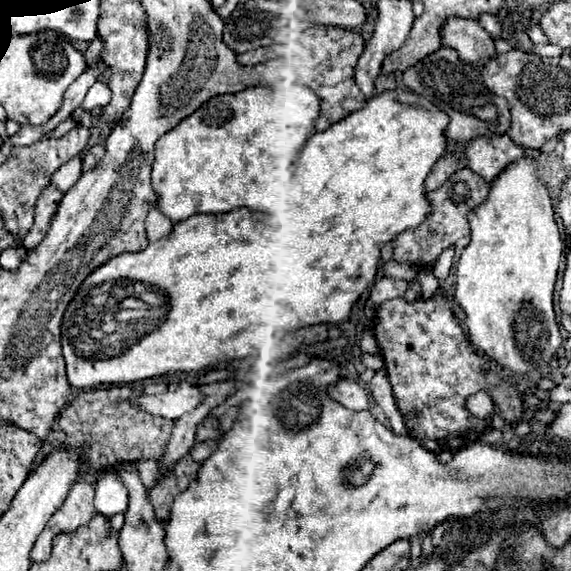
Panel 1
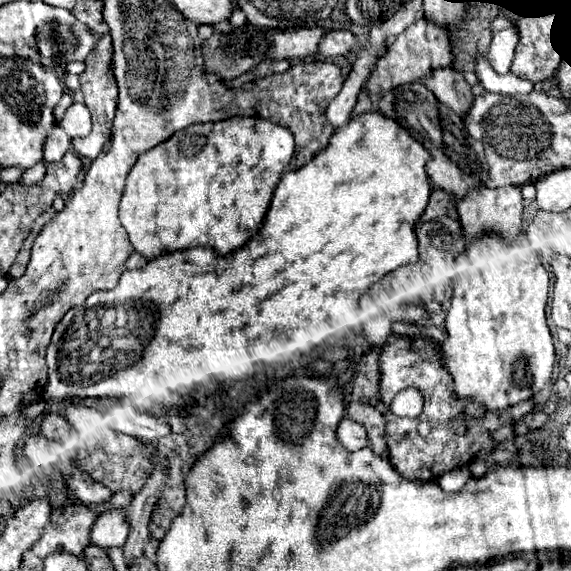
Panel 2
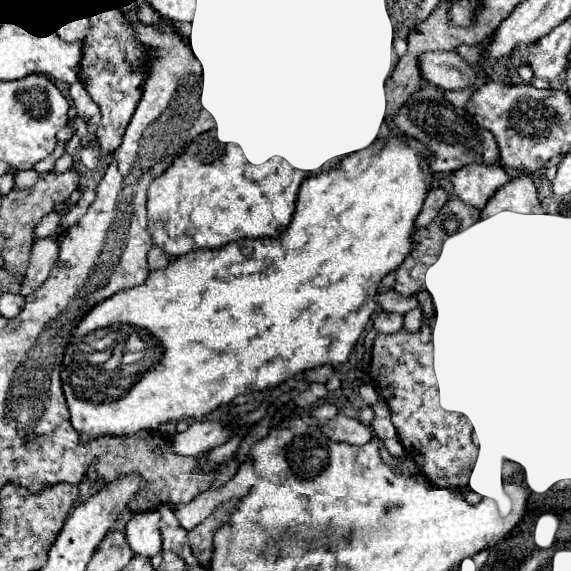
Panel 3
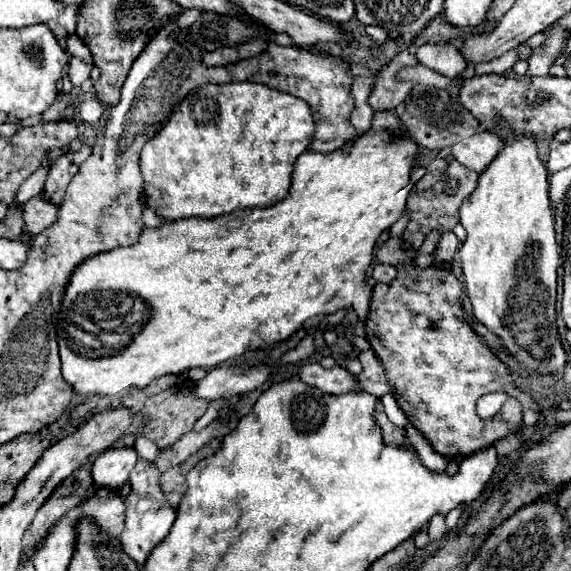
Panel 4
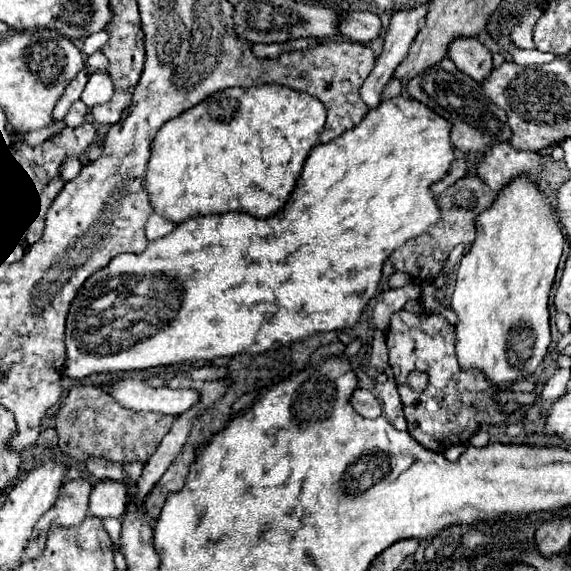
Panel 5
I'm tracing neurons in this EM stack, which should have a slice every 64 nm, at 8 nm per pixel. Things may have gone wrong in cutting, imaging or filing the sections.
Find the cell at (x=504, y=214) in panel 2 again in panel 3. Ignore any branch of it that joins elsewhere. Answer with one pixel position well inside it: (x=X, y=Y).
(x=474, y=184)

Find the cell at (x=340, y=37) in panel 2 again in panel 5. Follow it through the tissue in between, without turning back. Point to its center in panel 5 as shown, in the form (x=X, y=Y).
(x=356, y=27)

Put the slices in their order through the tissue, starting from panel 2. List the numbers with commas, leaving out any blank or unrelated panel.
2, 5, 1, 3, 4

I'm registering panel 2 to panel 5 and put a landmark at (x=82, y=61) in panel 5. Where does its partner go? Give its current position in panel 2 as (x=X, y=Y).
(x=58, y=90)

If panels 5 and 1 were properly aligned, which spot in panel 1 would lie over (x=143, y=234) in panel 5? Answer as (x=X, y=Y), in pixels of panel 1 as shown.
(x=143, y=237)

